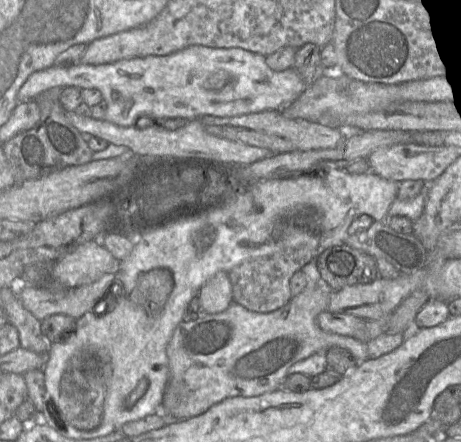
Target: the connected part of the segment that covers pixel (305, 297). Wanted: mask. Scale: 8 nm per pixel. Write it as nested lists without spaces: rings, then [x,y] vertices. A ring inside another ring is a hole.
[[[323,282],[315,286],[314,288],[307,288],[305,291],[293,296],[287,304],[279,309],[271,312],[260,313],[248,310],[242,305],[232,302],[227,309],[220,313],[210,314],[203,312],[203,316],[196,320],[183,320],[175,328],[171,340],[167,345],[167,357],[169,360],[169,381],[163,394],[162,412],[168,415],[170,419],[185,419],[193,416],[197,416],[211,406],[229,398],[229,397],[253,397],[262,395],[264,393],[276,390],[283,386],[283,382],[287,377],[288,369],[296,362],[303,360],[310,355],[317,352],[325,352],[326,350],[338,346],[350,350],[358,359],[358,364],[368,359],[367,343],[364,343],[352,336],[340,335],[324,331],[317,324],[317,316],[327,309],[330,295],[332,290]]]

